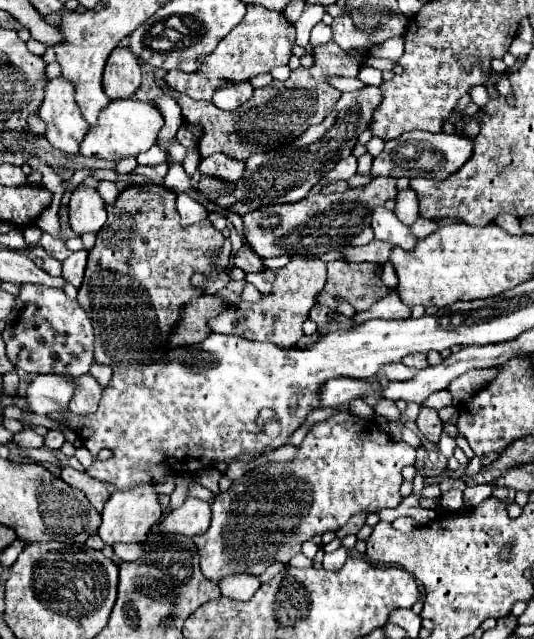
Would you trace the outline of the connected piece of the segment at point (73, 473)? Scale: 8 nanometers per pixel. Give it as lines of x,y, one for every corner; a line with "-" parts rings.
64,467
60,477
62,477
70,487
76,487
76,489
80,489
82,493
86,493
88,501
98,509
98,513
102,511
102,507
104,507
104,503
108,501
108,497
116,491
114,485
104,483
104,481
98,481
98,479
94,479
94,477
88,477
86,473
80,473
80,471
72,469
72,467

